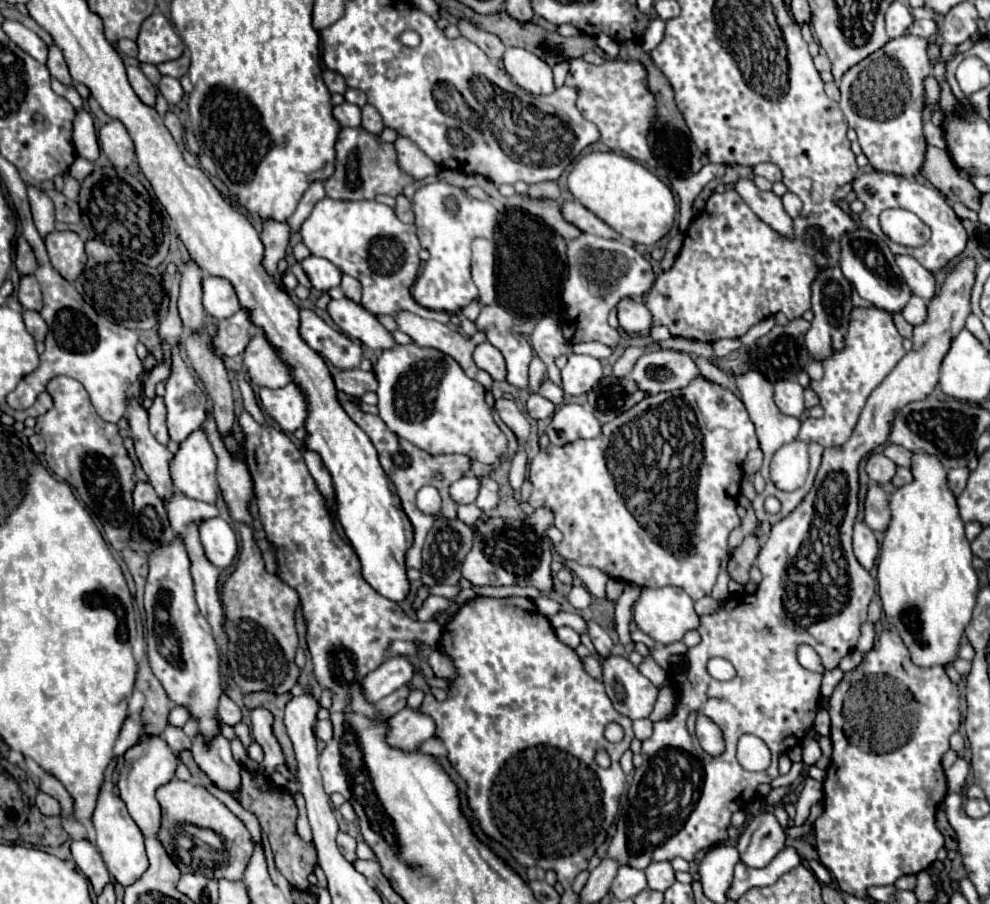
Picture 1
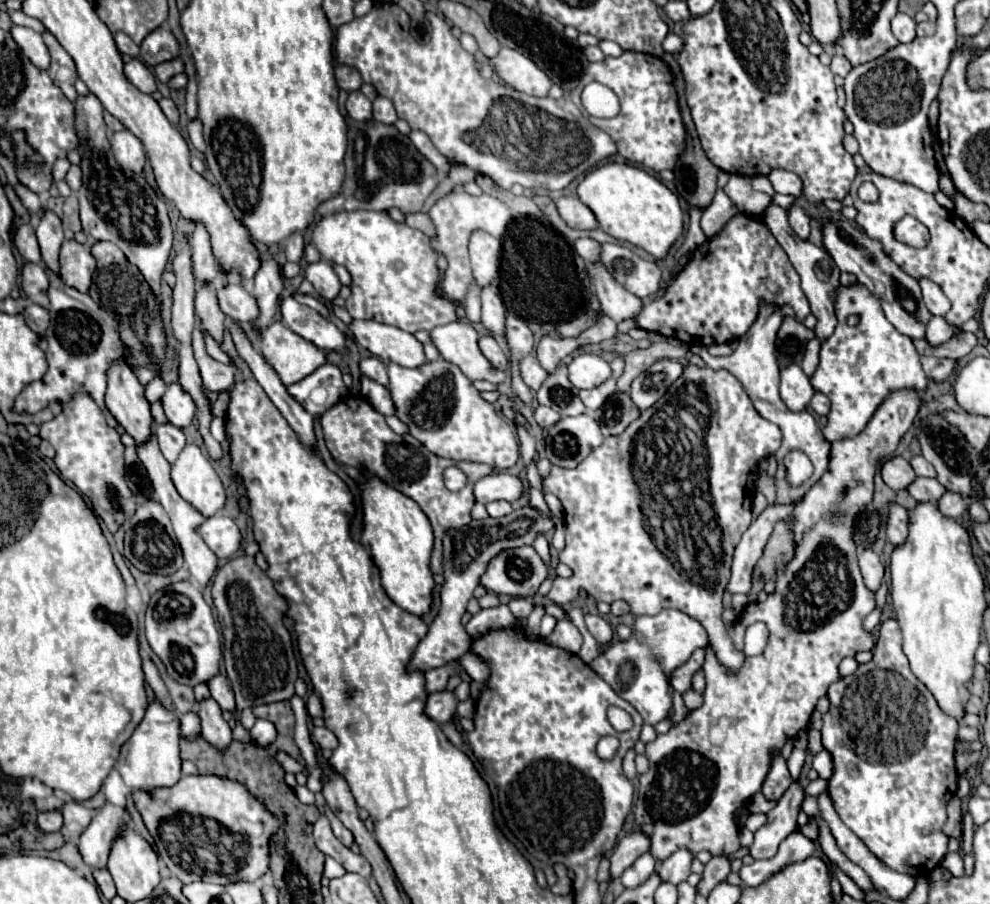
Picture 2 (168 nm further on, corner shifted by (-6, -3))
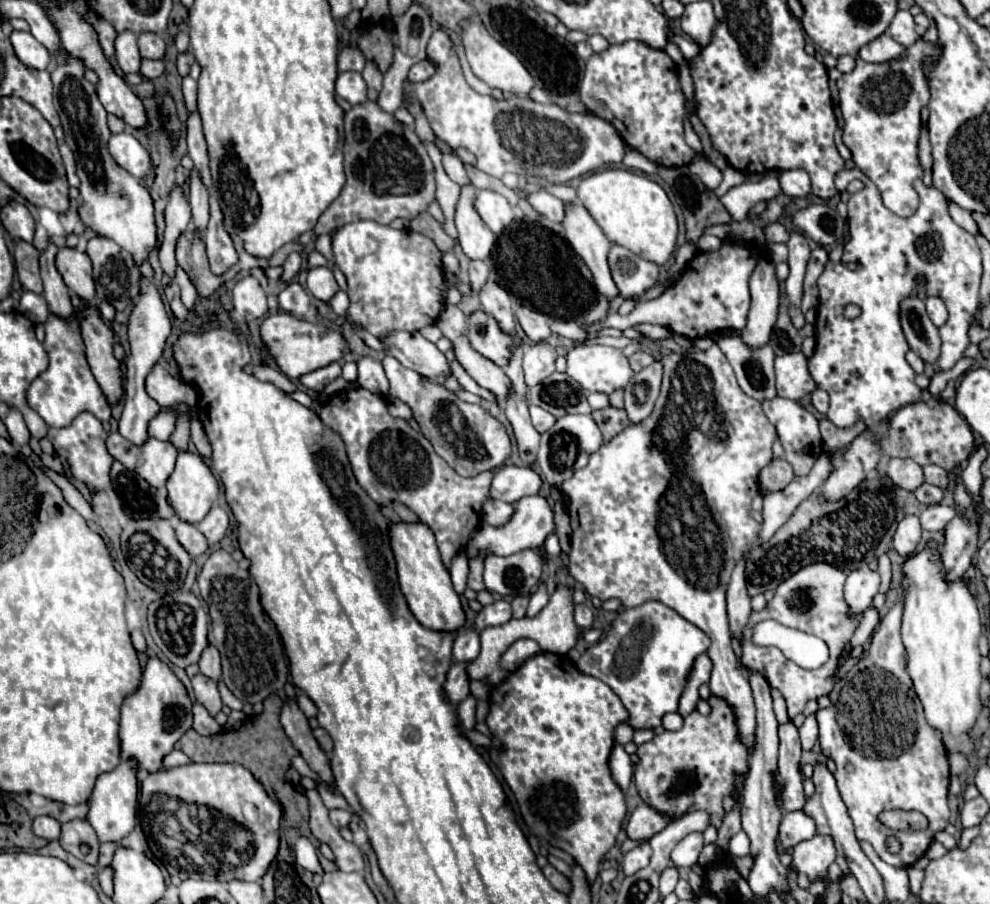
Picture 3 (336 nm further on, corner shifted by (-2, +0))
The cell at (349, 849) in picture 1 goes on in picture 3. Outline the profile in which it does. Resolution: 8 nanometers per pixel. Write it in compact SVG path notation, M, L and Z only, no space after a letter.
M330 810L330 820L332 820L332 824L334 824L336 828L348 826L350 818L352 818L350 810Z

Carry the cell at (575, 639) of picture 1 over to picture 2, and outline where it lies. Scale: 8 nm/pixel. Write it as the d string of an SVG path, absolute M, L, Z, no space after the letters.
M558 621L552 635L546 637L544 641L550 645L556 645L556 647L562 647L570 653L578 653L582 647L582 635L572 621Z

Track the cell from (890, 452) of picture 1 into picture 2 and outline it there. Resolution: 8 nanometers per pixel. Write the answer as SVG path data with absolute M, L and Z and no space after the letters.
M922 455L908 457L908 461L910 461L910 465L912 465L912 469L914 469L916 475L920 475L920 477L936 477L934 467L932 467L932 465L922 457Z

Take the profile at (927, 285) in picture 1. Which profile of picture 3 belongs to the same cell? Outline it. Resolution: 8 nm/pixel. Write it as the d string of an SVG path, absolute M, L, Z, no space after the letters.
M926 298L926 310L928 310L928 316L930 320L934 322L934 326L944 326L946 324L946 318L948 318L948 310L944 306L944 302L940 298Z

